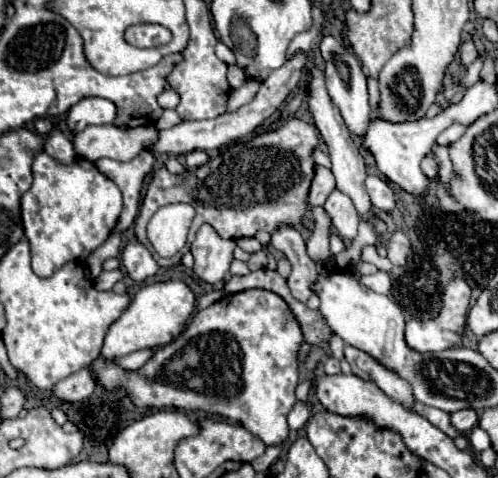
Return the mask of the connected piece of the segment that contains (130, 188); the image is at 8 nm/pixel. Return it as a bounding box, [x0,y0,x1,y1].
[95,153,155,233]

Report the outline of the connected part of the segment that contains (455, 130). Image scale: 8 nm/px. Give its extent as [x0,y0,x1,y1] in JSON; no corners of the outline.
[437,123,465,147]

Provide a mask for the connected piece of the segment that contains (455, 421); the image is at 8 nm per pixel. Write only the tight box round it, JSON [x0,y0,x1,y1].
[451,409,477,433]

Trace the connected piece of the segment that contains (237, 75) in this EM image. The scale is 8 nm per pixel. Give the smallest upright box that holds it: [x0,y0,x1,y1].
[227,65,245,89]

